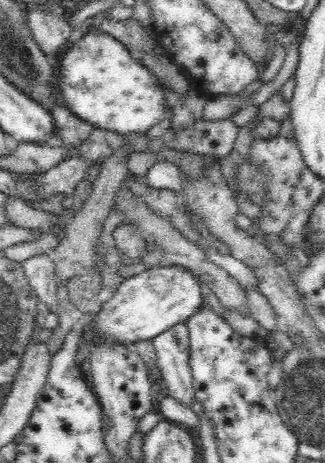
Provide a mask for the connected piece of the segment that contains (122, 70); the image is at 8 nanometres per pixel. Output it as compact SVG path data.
M98 31L84 34L79 41L74 42L73 47L70 47L64 56L61 56L59 67L61 71L57 75L58 77L61 75L61 79L59 81L56 79L55 85L59 104L73 109L77 117L94 127L108 129L119 135L145 133L152 125L163 121L163 117L173 117L173 104L164 105L166 91L170 89L159 85L151 71L131 58L128 47L112 35L101 34Z

